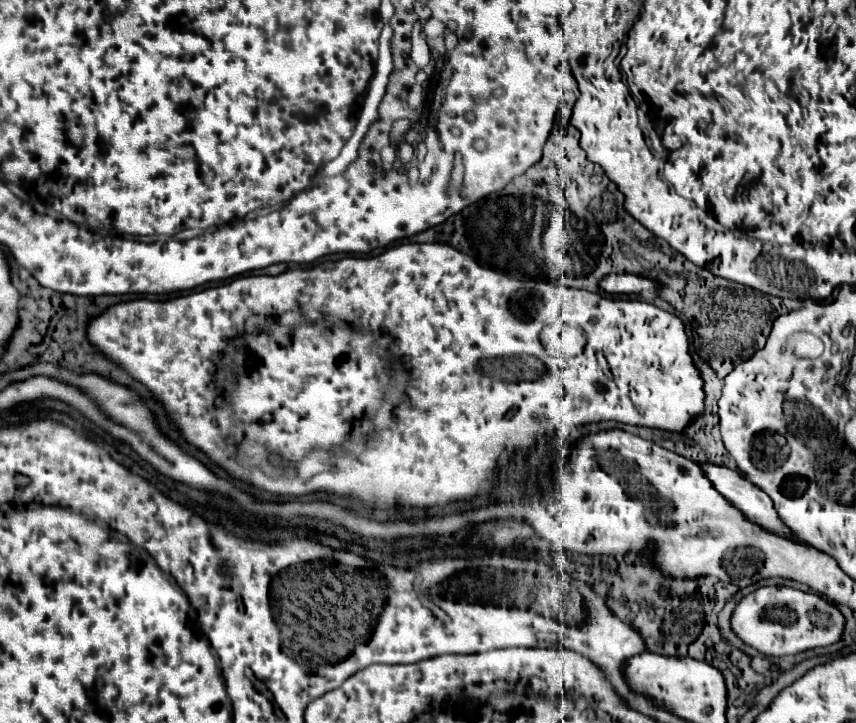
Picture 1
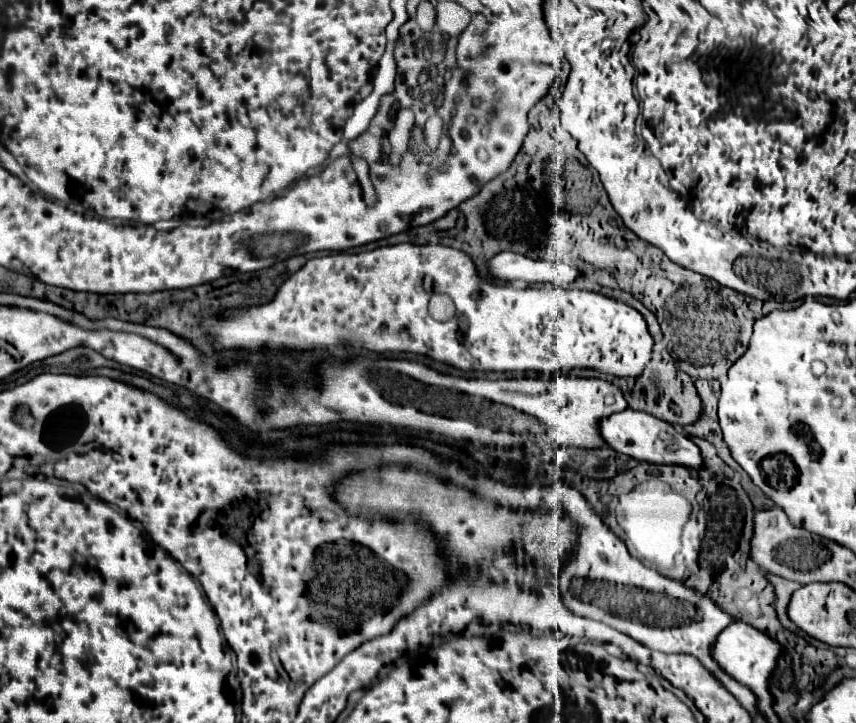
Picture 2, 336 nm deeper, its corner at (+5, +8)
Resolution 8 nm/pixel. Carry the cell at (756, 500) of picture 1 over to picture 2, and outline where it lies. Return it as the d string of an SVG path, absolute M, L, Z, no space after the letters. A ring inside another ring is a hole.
M627 408L623 412L605 416L605 420L599 420L599 434L603 436L607 446L637 460L653 464L673 464L685 468L703 468L699 448L683 432L677 432L673 424L667 424L647 412L635 412Z

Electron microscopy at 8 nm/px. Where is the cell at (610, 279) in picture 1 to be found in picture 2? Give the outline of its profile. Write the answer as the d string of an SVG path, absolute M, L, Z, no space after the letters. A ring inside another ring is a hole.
M499 252L487 262L487 270L493 278L503 282L527 282L527 284L555 284L555 286L567 286L575 278L579 278L579 272L573 266L567 266L563 262L547 262L547 260L531 260L523 254L515 252Z

